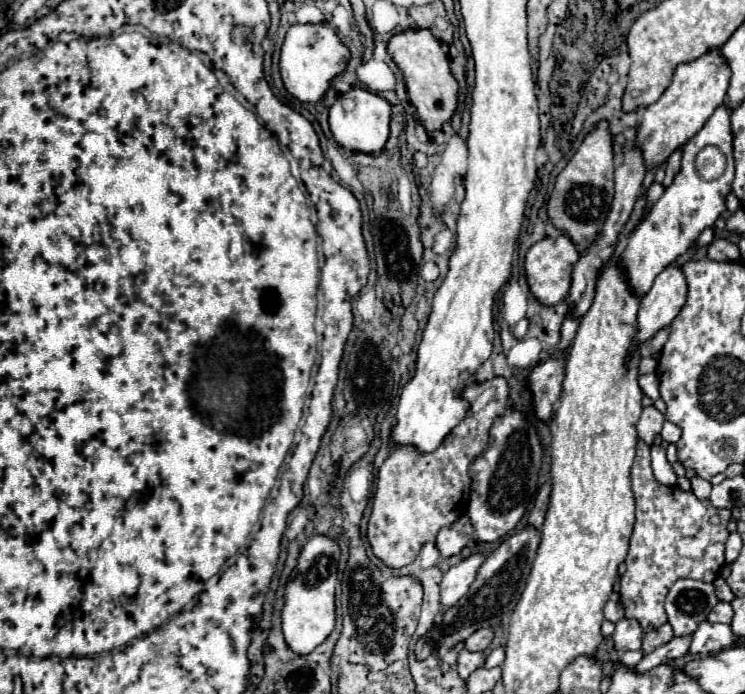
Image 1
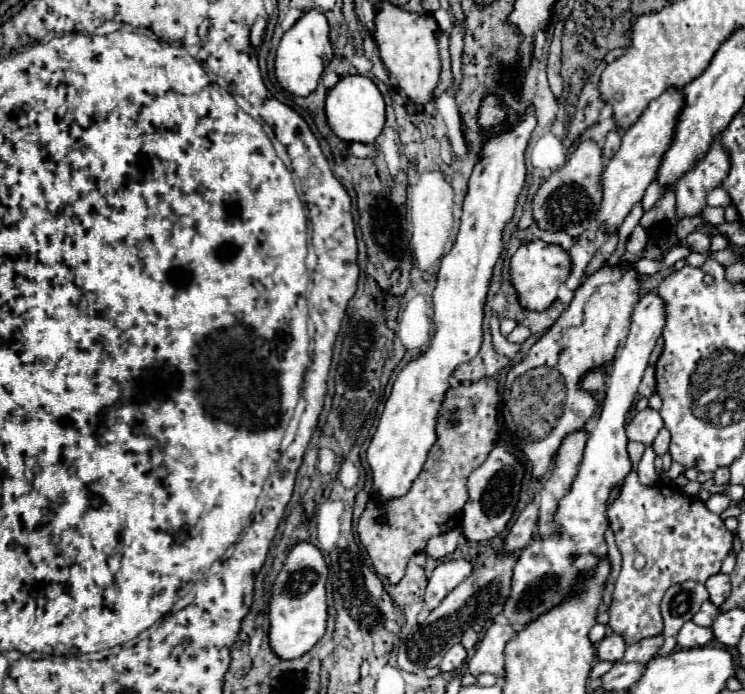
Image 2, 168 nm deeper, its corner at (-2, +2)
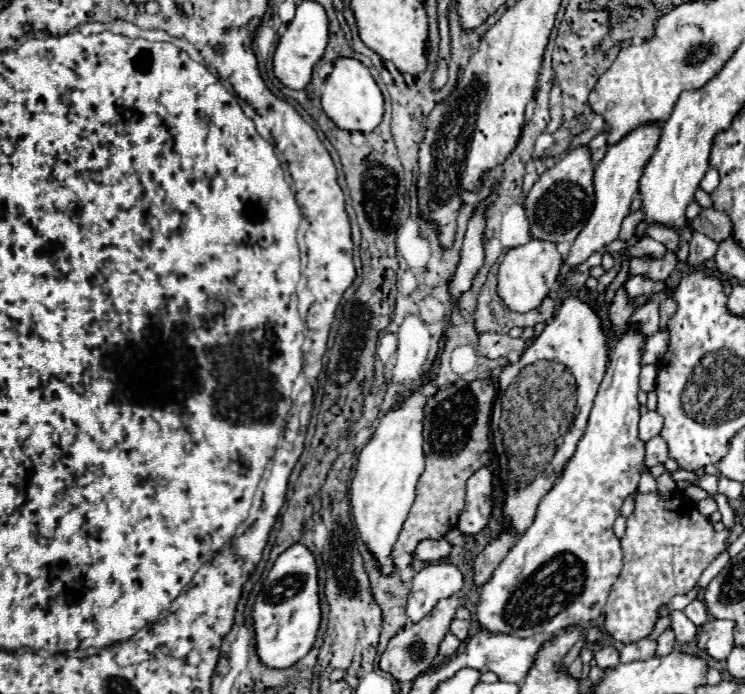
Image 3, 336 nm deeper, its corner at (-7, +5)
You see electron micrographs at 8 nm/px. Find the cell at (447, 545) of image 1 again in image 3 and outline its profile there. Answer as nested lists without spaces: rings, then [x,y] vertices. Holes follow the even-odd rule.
[[[444,538],[442,540],[422,540],[414,550],[414,558],[422,562],[438,562],[450,554],[450,548],[452,546]]]

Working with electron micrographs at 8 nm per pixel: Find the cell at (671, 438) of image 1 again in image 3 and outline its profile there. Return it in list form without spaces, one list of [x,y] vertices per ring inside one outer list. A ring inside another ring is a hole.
[[[654,436],[652,440],[646,442],[646,466],[656,466],[656,464],[664,464],[668,460],[668,448],[666,442],[660,436]]]

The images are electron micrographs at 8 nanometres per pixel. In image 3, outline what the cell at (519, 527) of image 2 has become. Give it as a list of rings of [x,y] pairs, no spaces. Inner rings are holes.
[[[506,532],[498,538],[494,538],[474,560],[474,586],[482,586],[494,572],[494,568],[498,568],[498,564],[504,560],[506,552],[514,546],[516,536],[512,532]]]

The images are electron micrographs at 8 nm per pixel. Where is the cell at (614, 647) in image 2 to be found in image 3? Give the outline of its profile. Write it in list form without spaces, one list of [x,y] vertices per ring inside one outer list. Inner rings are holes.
[[[606,646],[594,654],[594,660],[598,668],[610,668],[618,664],[618,650],[614,646]]]

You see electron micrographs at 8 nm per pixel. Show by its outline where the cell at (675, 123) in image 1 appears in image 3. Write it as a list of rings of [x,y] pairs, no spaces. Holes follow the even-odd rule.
[[[660,122],[654,124],[644,124],[640,128],[636,128],[634,132],[630,132],[628,136],[624,136],[618,144],[610,146],[606,156],[596,164],[594,170],[594,210],[586,222],[586,226],[582,228],[582,232],[578,234],[578,238],[574,240],[570,254],[566,258],[566,264],[576,268],[582,262],[586,262],[594,252],[604,250],[610,242],[614,242],[618,238],[620,232],[620,224],[622,220],[628,216],[628,208],[632,198],[638,194],[638,180],[642,176],[642,168],[646,166],[646,160],[650,160],[650,156],[654,154],[654,148],[658,144],[658,136],[660,136]]]

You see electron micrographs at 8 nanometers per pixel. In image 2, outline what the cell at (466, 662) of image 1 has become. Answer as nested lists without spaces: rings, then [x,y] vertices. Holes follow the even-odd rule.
[[[457,643],[443,657],[443,665],[439,665],[439,669],[443,673],[453,673],[453,671],[459,671],[465,665],[465,661],[467,661],[467,649],[461,643]]]

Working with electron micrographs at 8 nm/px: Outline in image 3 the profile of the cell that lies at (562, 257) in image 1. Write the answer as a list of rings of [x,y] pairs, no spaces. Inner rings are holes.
[[[528,240],[526,244],[510,248],[506,252],[506,256],[504,256],[504,260],[500,262],[500,268],[498,268],[496,292],[510,310],[530,312],[530,310],[534,310],[542,304],[550,286],[556,282],[556,278],[560,274],[562,264],[564,264],[564,260],[558,254],[556,244],[544,242],[544,240]]]

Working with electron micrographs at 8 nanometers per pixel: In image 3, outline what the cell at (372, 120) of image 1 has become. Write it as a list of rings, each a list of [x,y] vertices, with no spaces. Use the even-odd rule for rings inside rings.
[[[340,56],[334,60],[334,70],[328,74],[326,82],[324,82],[324,90],[322,90],[322,108],[328,114],[328,118],[340,126],[342,130],[348,132],[372,132],[384,114],[384,98],[382,92],[378,88],[378,84],[374,82],[370,70],[356,58],[346,58]]]

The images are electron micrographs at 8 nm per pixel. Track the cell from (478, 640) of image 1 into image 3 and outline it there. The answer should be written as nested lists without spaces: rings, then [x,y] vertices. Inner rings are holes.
[[[458,608],[454,620],[450,622],[450,632],[460,638],[460,640],[466,640],[468,636],[468,630],[470,630],[470,624],[472,624],[472,616],[466,608]]]

